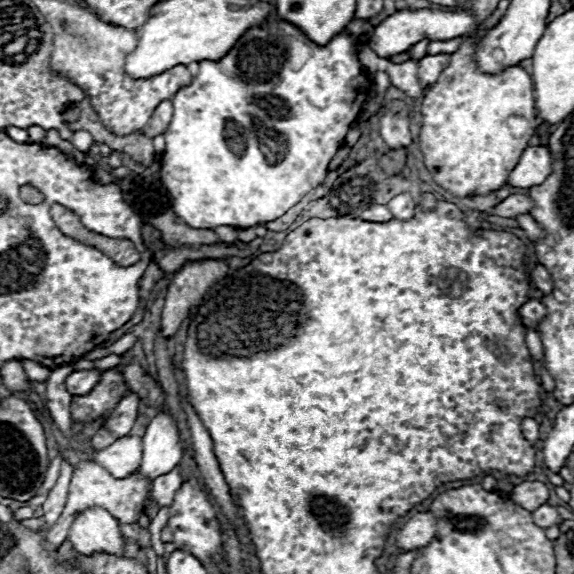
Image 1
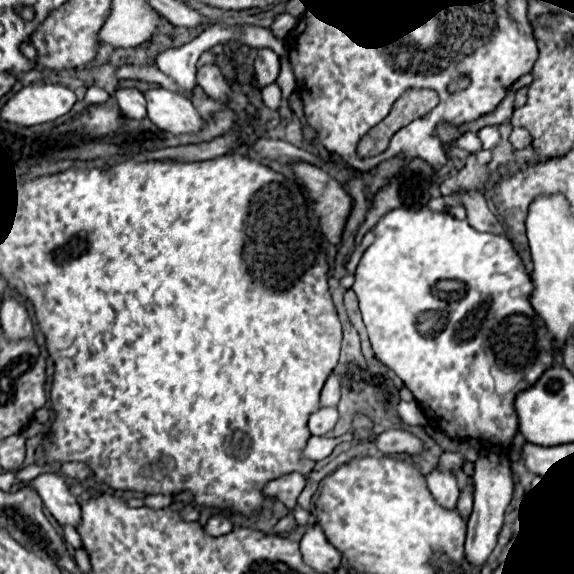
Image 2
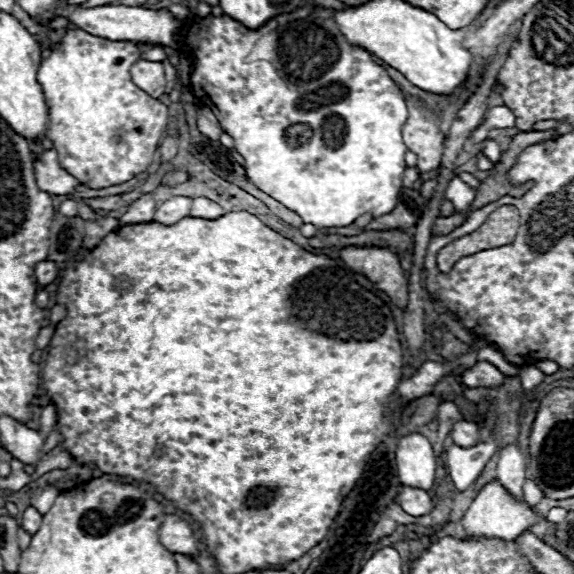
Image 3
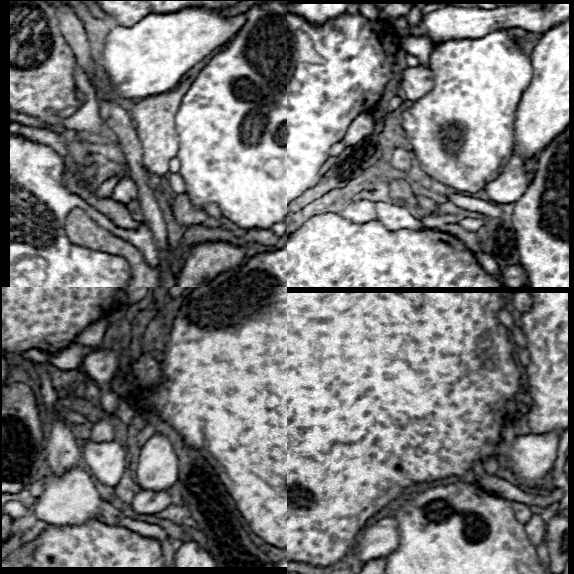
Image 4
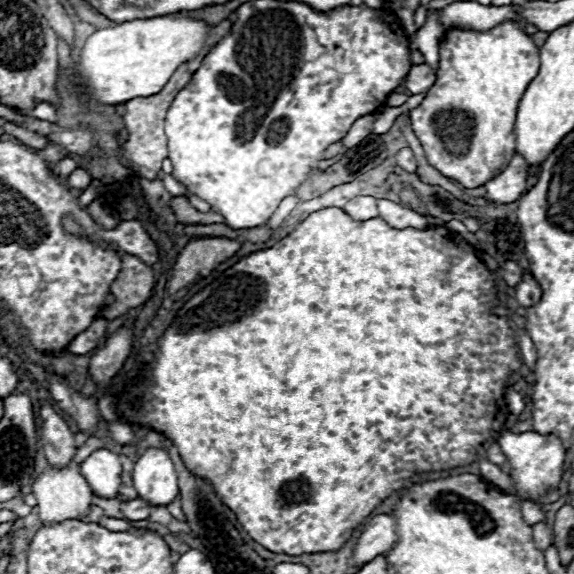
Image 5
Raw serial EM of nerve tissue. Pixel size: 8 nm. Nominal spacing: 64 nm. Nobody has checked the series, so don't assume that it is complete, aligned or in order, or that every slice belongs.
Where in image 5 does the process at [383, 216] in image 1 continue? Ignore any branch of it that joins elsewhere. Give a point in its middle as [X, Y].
[363, 208]

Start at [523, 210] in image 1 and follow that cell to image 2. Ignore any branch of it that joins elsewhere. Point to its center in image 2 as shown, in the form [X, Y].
[287, 488]

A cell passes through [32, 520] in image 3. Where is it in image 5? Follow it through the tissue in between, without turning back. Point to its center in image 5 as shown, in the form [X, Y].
[542, 535]

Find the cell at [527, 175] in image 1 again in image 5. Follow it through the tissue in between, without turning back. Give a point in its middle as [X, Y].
[508, 188]

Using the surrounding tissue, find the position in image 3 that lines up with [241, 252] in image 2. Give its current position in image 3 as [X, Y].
[304, 342]

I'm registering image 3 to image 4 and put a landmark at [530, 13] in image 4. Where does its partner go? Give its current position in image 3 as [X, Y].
[38, 9]

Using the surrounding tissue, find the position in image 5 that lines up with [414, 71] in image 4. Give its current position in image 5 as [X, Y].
[419, 67]

